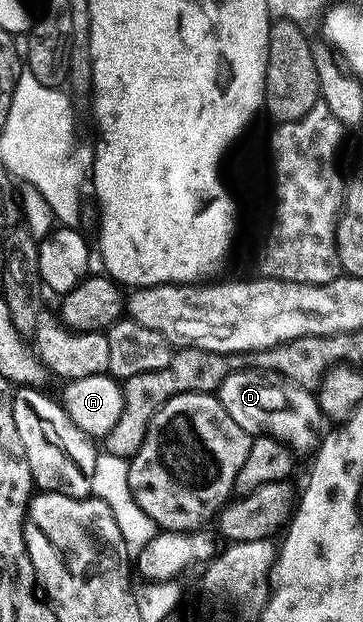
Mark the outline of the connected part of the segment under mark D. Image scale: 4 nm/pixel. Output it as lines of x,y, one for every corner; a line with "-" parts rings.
239,370
234,372
234,376
226,376
226,380
222,380
218,397
222,408
230,412
232,419
247,434
277,438
292,447
293,451
315,451
326,433
326,417
317,395
303,390
280,374
266,370

